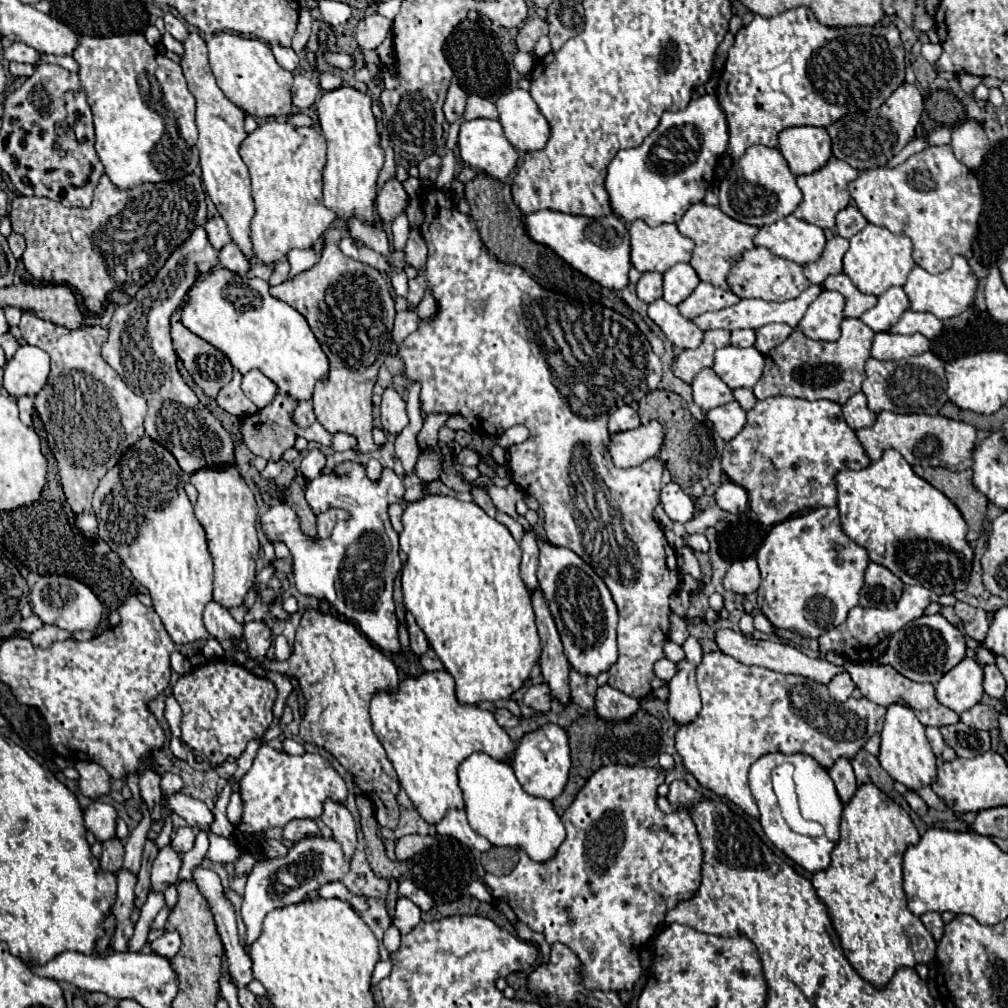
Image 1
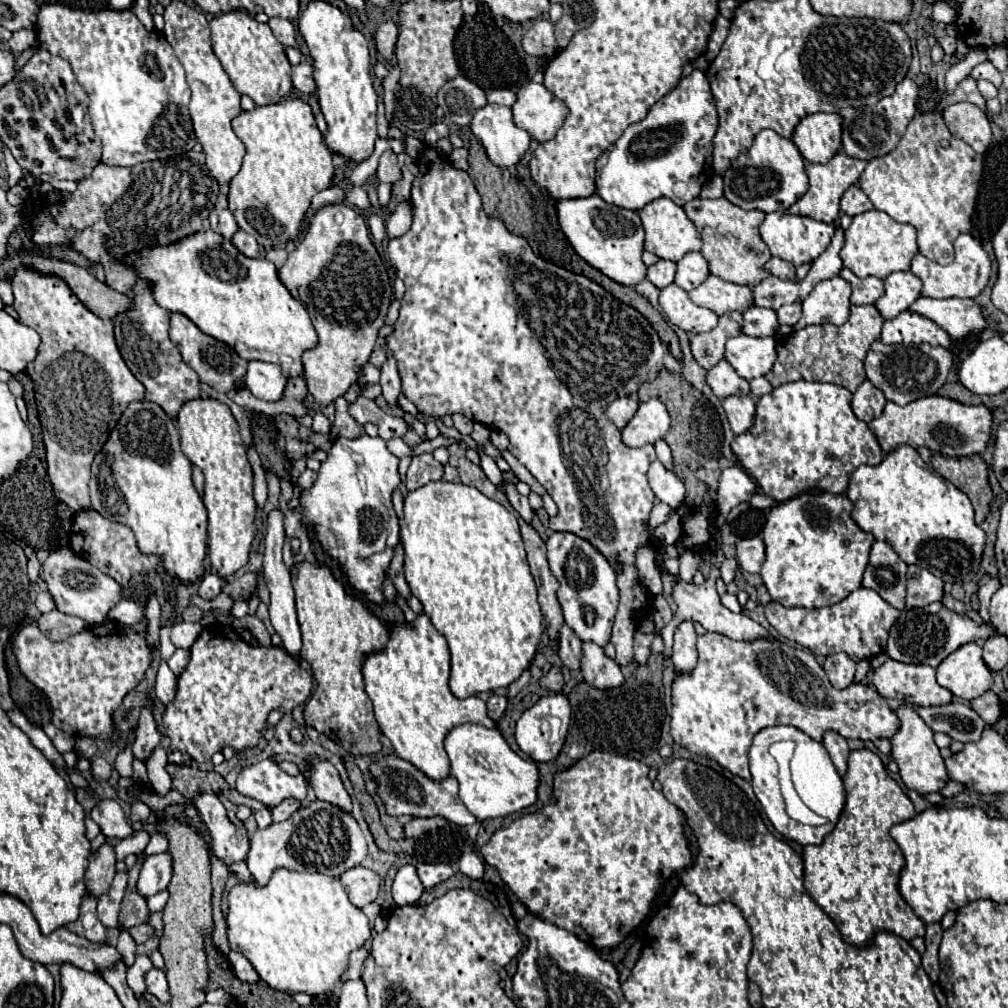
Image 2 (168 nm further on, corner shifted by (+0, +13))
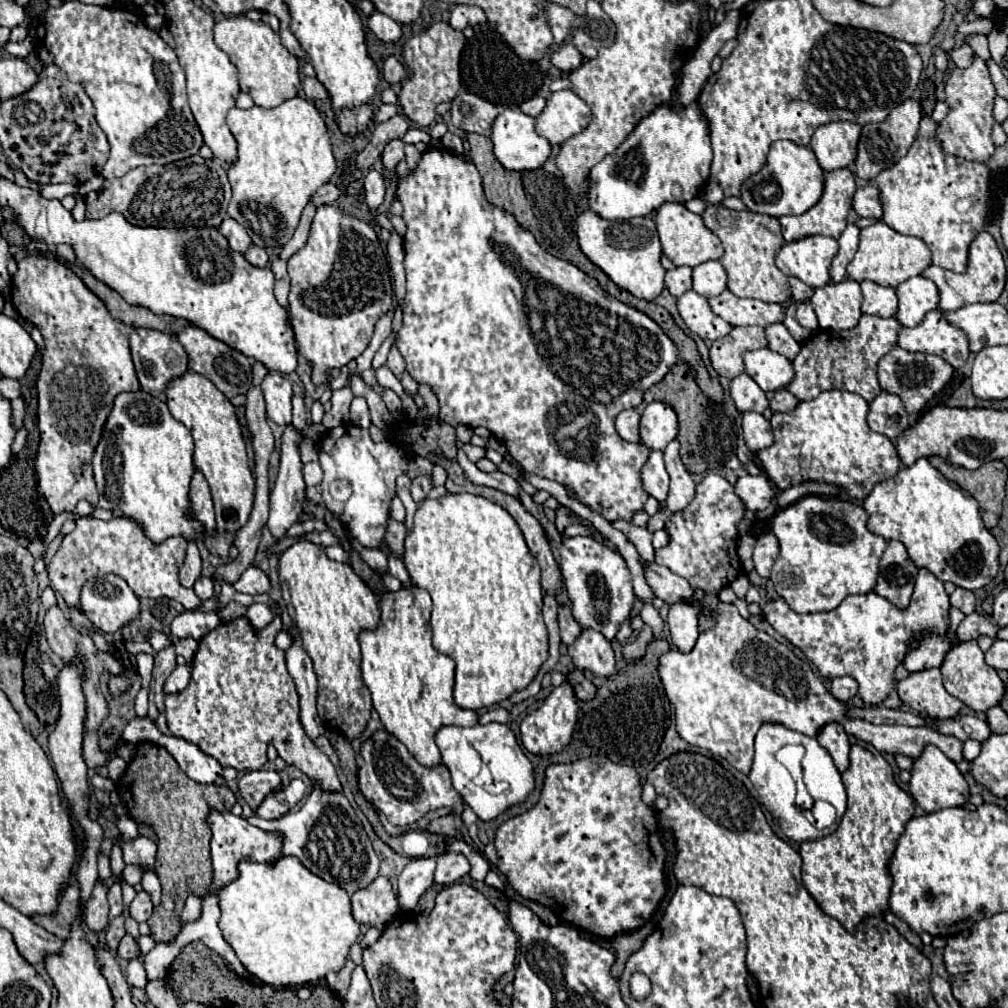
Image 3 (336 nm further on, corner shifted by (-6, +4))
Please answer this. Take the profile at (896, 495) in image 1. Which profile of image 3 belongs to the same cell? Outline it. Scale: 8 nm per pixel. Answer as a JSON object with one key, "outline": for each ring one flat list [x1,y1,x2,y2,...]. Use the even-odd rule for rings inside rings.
{"outline":[[926,458,902,468,892,480,876,484,864,500,864,508,870,514,870,532,886,540,900,540,914,564,928,568,942,582,978,590,1000,570,1000,546,984,526,976,498,944,478]]}

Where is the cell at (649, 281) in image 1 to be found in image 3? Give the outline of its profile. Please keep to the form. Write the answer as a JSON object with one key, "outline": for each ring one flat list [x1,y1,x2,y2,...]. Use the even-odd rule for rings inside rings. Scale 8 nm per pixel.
{"outline":[[682,266,666,272,666,288,670,290,672,296,680,298,684,292,692,288,692,268]]}

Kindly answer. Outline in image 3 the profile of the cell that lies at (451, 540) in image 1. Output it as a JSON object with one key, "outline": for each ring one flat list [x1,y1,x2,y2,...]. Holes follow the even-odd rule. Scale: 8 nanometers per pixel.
{"outline":[[446,494,442,498,430,500,426,498,416,514,414,514,414,530,410,536,406,536,404,542,404,564,408,568,408,574,412,582,420,588,426,588,432,596,432,634,434,634,434,648,446,656,450,656,456,662,456,684,454,684,454,700,460,708,466,710,480,710,488,708,492,704,498,704,506,698,510,698,514,692,524,690,538,674,540,666,548,658,548,630,542,620,542,588,540,588,540,568,534,562,534,556,530,556,530,550,526,548,526,542,522,540,522,532,518,532,516,520,498,504,474,496,474,494]]}

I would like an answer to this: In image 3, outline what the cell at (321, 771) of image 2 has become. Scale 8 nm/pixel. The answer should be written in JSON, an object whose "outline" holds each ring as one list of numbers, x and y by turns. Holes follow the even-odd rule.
{"outline":[[278,604,270,606,274,612,274,620,262,628,256,630,246,616,230,620,222,624,220,628,208,632,194,654,192,662,192,678,190,684,178,692,166,696,166,718,168,728,174,736,184,738,192,744,196,744,202,752,208,756,214,756,222,766,232,766,236,770,260,770,266,760,266,748,268,744,274,744,278,750,278,756,296,768,300,768,312,782,320,784,328,792,340,790,340,782,336,776,336,770,326,754,322,754,314,742,306,736,300,718,298,718,298,694,294,688,294,680,286,670,286,656,282,650,276,648,274,638,282,630,280,620,280,608]]}

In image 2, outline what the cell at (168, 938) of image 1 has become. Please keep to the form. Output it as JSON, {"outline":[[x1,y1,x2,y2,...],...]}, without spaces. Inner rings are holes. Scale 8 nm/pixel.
{"outline":[[136,925,130,929,130,935,134,937,136,943,144,943,154,935,154,929,150,925]]}

